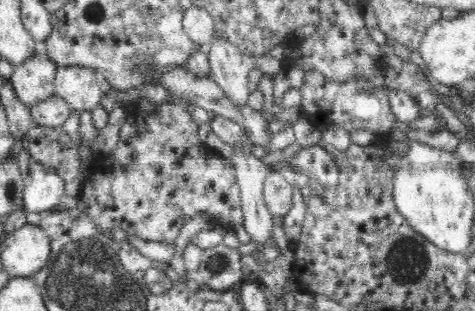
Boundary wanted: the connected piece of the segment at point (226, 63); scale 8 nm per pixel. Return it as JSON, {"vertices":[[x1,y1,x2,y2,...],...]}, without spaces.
{"vertices":[[218,34,205,50,211,68,211,77,221,90,231,99,233,106,241,108,247,104,251,94,249,90,249,72,253,68,263,68,263,58,243,55,239,49]]}

